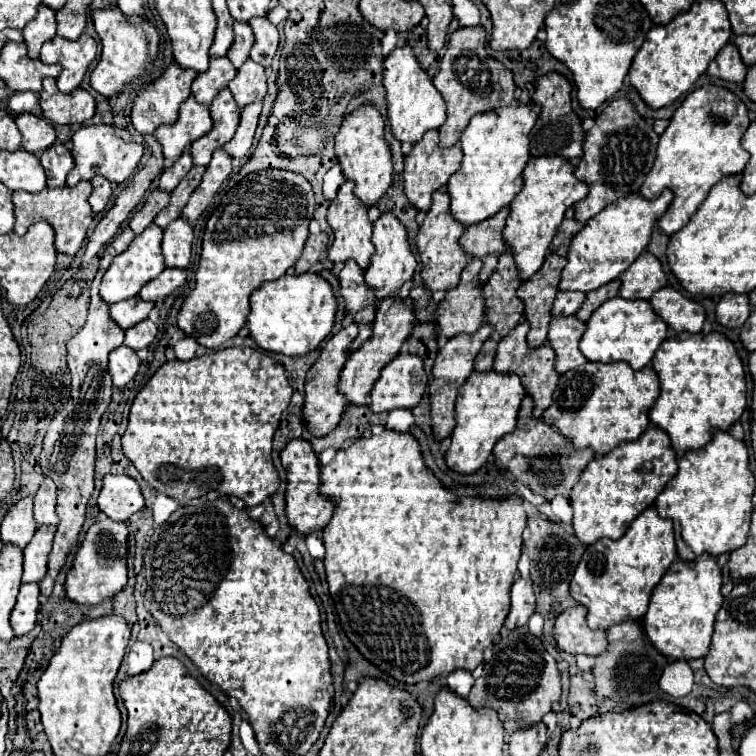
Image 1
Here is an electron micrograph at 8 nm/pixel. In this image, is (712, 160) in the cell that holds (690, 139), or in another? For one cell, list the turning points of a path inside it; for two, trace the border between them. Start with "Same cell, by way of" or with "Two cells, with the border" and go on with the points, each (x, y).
Same cell, by way of (703, 151)

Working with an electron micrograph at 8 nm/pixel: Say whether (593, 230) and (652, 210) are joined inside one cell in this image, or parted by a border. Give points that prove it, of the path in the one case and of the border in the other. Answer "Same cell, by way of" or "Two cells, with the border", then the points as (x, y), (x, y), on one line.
Same cell, by way of (624, 225)

